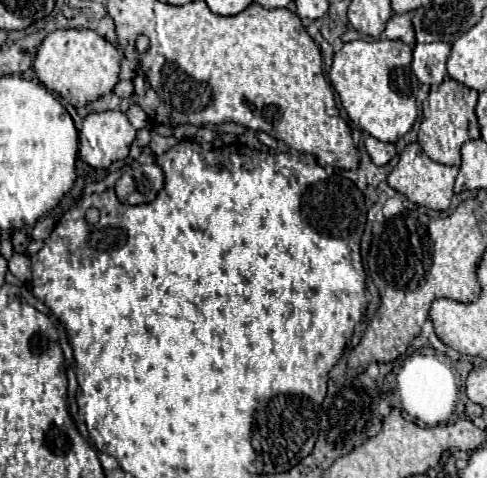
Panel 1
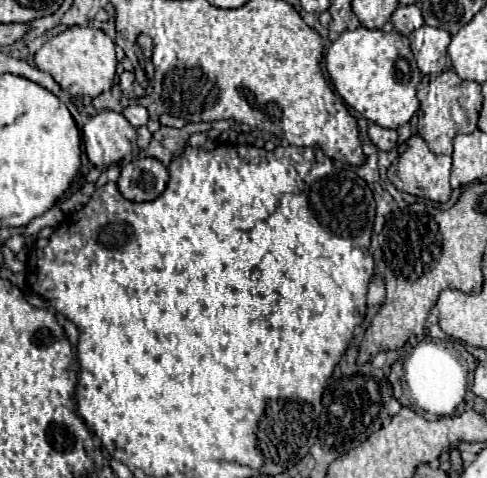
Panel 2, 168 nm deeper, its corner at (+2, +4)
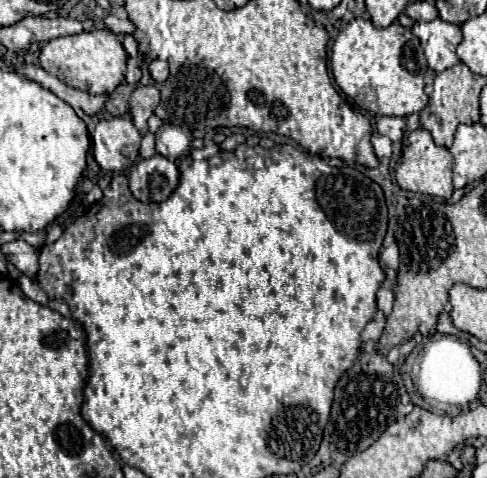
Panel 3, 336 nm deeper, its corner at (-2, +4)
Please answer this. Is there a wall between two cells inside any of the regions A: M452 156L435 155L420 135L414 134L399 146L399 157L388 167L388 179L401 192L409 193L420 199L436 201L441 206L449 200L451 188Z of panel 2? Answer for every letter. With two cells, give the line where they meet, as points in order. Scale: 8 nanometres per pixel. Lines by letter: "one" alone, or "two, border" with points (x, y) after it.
A: one

